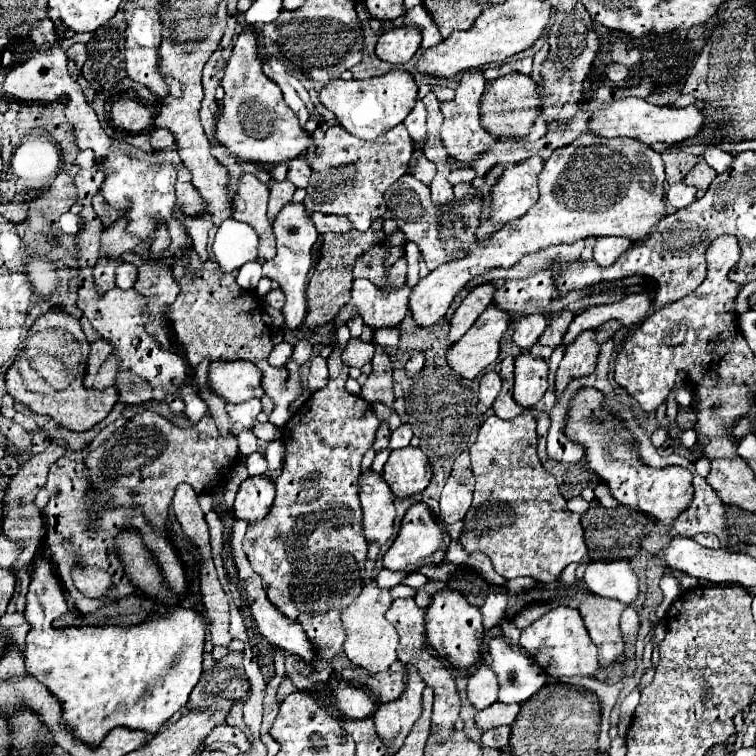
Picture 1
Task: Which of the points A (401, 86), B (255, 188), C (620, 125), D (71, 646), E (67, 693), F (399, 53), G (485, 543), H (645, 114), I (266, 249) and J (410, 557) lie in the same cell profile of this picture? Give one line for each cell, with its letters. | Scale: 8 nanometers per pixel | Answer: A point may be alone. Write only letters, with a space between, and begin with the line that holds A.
A
B I
C H
D E
F
G
J

